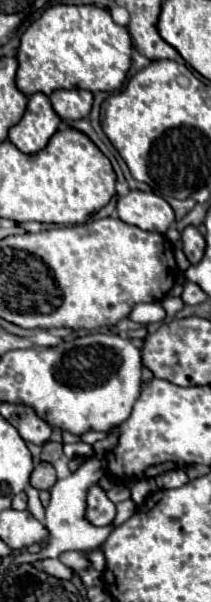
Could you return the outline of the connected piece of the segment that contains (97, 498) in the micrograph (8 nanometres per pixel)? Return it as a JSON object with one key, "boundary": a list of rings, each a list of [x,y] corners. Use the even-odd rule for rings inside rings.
{"boundary":[[[94,484],[88,490],[88,508],[86,508],[86,518],[94,524],[94,526],[108,526],[112,524],[116,516],[116,506],[114,502],[108,500],[106,492]]]}

